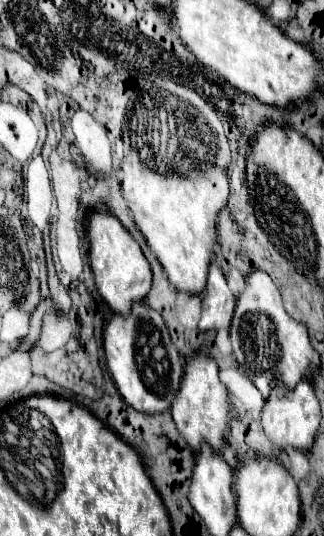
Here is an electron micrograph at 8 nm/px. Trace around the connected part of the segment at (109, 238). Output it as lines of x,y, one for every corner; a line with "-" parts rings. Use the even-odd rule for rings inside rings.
109,208
91,212
87,220
89,236
89,262
95,276
97,290
109,308
117,314
125,314
129,306
137,300
143,300
151,286
151,268
147,258
141,252
141,246
127,234
121,222
113,216

